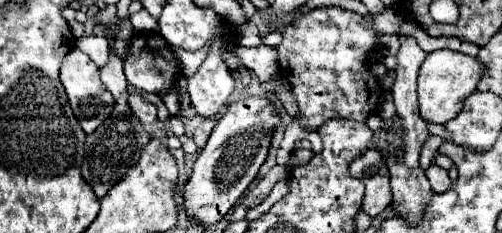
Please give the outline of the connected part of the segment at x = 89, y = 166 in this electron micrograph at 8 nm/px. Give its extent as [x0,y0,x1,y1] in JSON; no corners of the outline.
[81,56,149,198]

